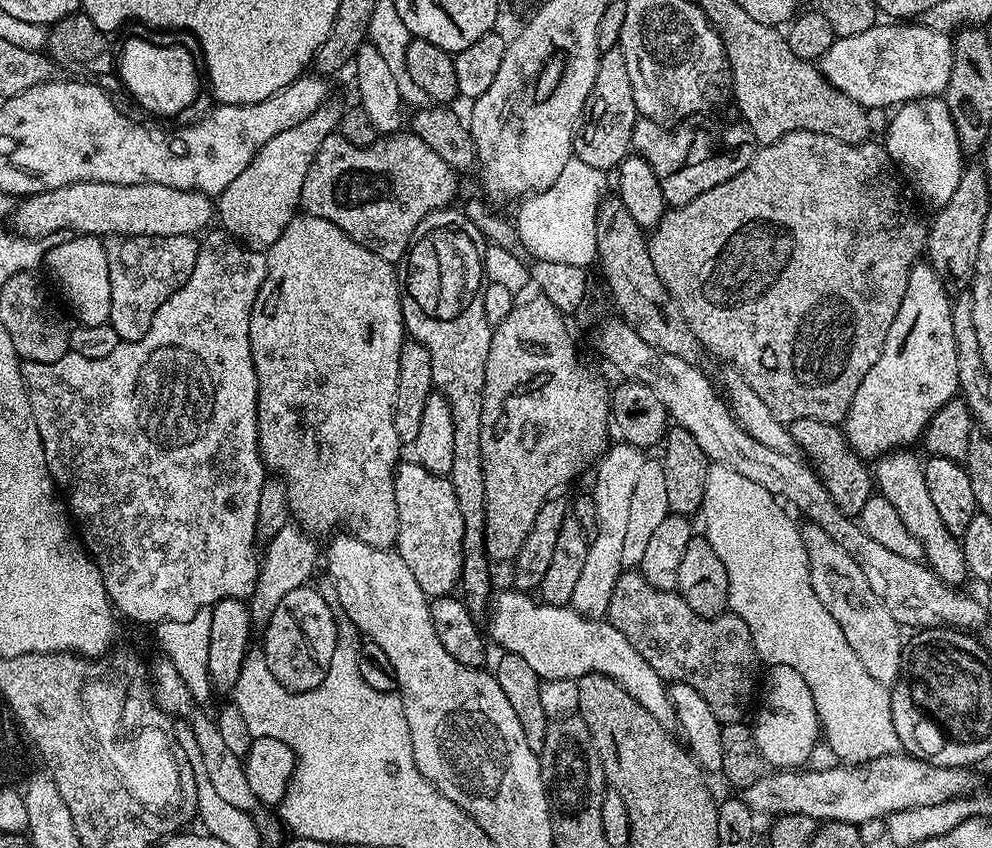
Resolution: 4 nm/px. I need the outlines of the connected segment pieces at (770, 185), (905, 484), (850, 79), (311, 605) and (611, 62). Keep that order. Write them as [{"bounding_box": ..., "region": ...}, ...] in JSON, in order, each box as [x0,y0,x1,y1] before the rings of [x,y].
[{"bounding_box":[647,130,929,425],"region":[[[810,130],[786,134],[772,144],[757,147],[746,170],[734,174],[734,178],[714,186],[714,190],[706,190],[706,194],[698,194],[698,198],[690,202],[669,207],[647,237],[658,278],[662,278],[672,300],[682,310],[696,339],[707,351],[709,348],[720,356],[729,356],[731,367],[752,387],[754,394],[766,402],[770,414],[785,422],[814,418],[818,422],[839,425],[843,421],[850,410],[850,402],[854,402],[854,394],[858,394],[858,386],[862,386],[862,378],[870,374],[870,366],[878,362],[882,346],[886,346],[886,334],[890,334],[902,298],[906,298],[910,270],[921,259],[928,242],[929,225],[912,209],[907,194],[900,189],[902,180],[896,165],[888,157],[883,143],[872,143],[847,144],[830,138],[830,134]]]},{"bounding_box":[874,450,969,586],"region":[[[897,450],[879,457],[874,464],[874,484],[879,495],[884,496],[886,502],[894,506],[894,510],[898,510],[898,518],[902,518],[906,530],[910,530],[910,534],[918,538],[924,551],[924,560],[936,577],[951,586],[960,586],[963,580],[967,581],[969,574],[964,549],[961,541],[954,534],[950,534],[950,530],[946,530],[934,502],[930,499],[921,457],[916,457],[912,450]]]},{"bounding_box":[818,22,953,110],"region":[[[877,22],[870,30],[862,30],[862,34],[837,38],[830,50],[826,50],[826,54],[818,61],[820,71],[839,92],[869,110],[891,109],[914,100],[943,97],[950,82],[953,37],[947,32],[927,28],[922,22],[884,23],[888,24]]]},{"bounding_box":[262,586,338,692],"region":[[[312,586],[291,588],[282,602],[274,610],[274,614],[266,622],[268,628],[264,632],[262,651],[266,658],[266,666],[270,674],[274,674],[277,685],[287,688],[289,692],[313,692],[326,678],[326,670],[330,670],[330,658],[334,658],[334,646],[338,635],[338,620],[332,617],[333,605],[324,599],[323,591],[312,589]]]},{"bounding_box":[572,47,638,170],"region":[[[619,47],[609,48],[598,62],[597,77],[588,96],[586,111],[572,139],[575,159],[601,170],[615,169],[629,156],[632,147],[632,131],[638,119],[636,113],[638,95],[630,86],[630,73],[626,71],[626,58]]]}]

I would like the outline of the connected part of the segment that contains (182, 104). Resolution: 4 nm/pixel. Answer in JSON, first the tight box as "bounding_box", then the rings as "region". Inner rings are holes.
{"bounding_box":[116,36,198,116],"region":[[[140,36],[128,37],[116,60],[117,73],[129,92],[150,112],[174,116],[188,107],[198,90],[198,62],[191,52],[176,44],[164,46]]]}

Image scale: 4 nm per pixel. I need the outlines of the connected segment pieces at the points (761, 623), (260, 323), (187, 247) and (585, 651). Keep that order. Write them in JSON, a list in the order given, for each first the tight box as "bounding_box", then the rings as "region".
[{"bounding_box":[702,463,900,762],"region":[[[709,463],[708,473],[706,474],[706,494],[704,495],[702,509],[702,517],[704,516],[702,535],[704,539],[710,542],[710,546],[714,546],[714,554],[718,554],[722,566],[726,566],[730,612],[746,622],[746,627],[750,630],[750,636],[753,638],[753,644],[756,647],[756,654],[765,665],[790,666],[790,670],[798,670],[798,674],[802,674],[802,678],[806,678],[806,686],[810,686],[810,694],[814,698],[816,717],[820,720],[823,743],[824,740],[828,743],[829,750],[840,759],[837,761],[867,762],[876,760],[880,756],[891,756],[900,748],[900,739],[894,730],[889,689],[874,678],[870,678],[870,674],[866,672],[866,666],[862,666],[862,662],[858,662],[858,654],[854,654],[854,650],[850,650],[850,642],[846,642],[846,634],[842,634],[842,626],[838,626],[838,622],[834,622],[834,618],[830,618],[830,610],[826,610],[826,606],[822,606],[822,602],[818,602],[818,594],[814,594],[814,586],[810,586],[808,555],[806,554],[806,546],[800,537],[797,521],[792,521],[780,507],[782,507],[781,501],[777,497],[771,496],[766,490],[762,490],[762,486],[758,486],[758,482],[750,482],[750,478],[742,478],[742,474],[730,470],[725,464]]]},{"bounding_box":[250,214,406,549],"region":[[[307,214],[293,216],[282,230],[281,237],[267,249],[266,255],[268,273],[258,290],[254,310],[250,314],[250,350],[258,374],[256,417],[262,462],[269,473],[277,472],[288,483],[288,508],[296,515],[293,516],[295,523],[305,532],[332,534],[339,529],[336,527],[340,523],[344,523],[348,527],[345,529],[362,542],[375,548],[391,549],[398,538],[398,502],[394,494],[394,478],[396,465],[402,460],[402,445],[394,430],[394,402],[398,394],[398,362],[402,346],[406,343],[404,311],[400,301],[402,284],[397,269],[378,258],[378,254],[366,250],[366,246],[354,242],[354,238],[338,230],[334,222],[326,222],[326,218]]]},{"bounding_box":[104,236,200,342],"region":[[[110,236],[104,240],[104,249],[106,250],[106,262],[110,266],[110,318],[108,323],[111,324],[114,334],[118,334],[118,338],[122,342],[137,340],[146,334],[146,330],[150,330],[150,322],[154,318],[158,306],[162,306],[162,302],[166,302],[166,298],[170,298],[170,294],[179,290],[186,282],[186,278],[190,278],[190,274],[194,270],[194,262],[198,262],[200,240],[196,236]]]},{"bounding_box":[487,590,677,730],"region":[[[519,590],[511,591],[504,592],[501,596],[499,593],[491,601],[490,619],[487,621],[493,638],[501,644],[504,652],[518,654],[518,658],[523,658],[529,664],[530,670],[534,670],[534,674],[540,676],[541,681],[557,680],[558,678],[577,681],[591,672],[602,674],[614,682],[618,682],[618,686],[622,686],[622,690],[626,690],[626,694],[630,694],[630,698],[634,698],[634,702],[638,702],[638,706],[642,706],[642,710],[647,710],[653,718],[658,718],[658,722],[663,728],[672,730],[677,727],[676,711],[672,705],[672,699],[668,696],[666,681],[655,672],[649,662],[642,658],[642,655],[638,654],[637,650],[634,650],[634,646],[626,640],[626,635],[622,634],[621,630],[616,629],[607,619],[591,620],[578,614],[570,606],[562,608],[550,606],[537,602],[535,599],[532,601],[531,595]]]}]

